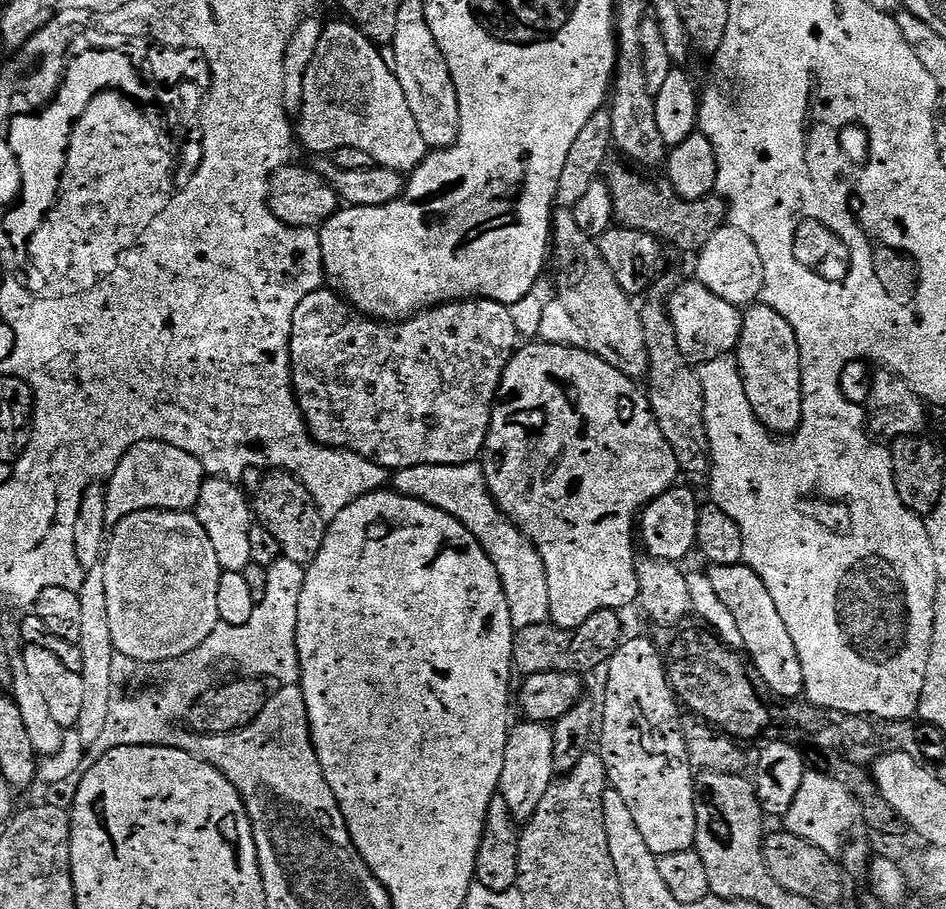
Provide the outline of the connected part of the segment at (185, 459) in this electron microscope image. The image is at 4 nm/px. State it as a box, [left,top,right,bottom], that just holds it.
[106,440,205,526]

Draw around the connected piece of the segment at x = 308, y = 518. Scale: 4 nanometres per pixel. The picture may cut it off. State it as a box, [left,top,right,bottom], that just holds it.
[254,471,326,566]

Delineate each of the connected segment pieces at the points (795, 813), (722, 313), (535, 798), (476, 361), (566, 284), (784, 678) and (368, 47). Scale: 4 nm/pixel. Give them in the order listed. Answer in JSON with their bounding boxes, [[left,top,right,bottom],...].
[[782,771,858,858],[666,278,744,366],[498,722,554,822],[290,286,518,470],[550,207,648,381],[707,562,804,697],[298,22,430,174]]

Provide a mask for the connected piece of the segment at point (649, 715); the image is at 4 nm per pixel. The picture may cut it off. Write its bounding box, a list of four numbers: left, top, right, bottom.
[598,636,696,857]

